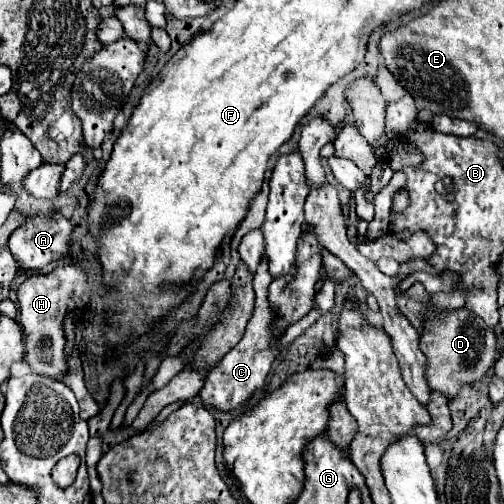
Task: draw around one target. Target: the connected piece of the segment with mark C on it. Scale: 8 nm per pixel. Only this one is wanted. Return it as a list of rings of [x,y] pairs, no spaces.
[[[263,256],[263,262],[261,262],[259,270],[255,272],[255,280],[253,280],[255,312],[253,312],[251,320],[247,322],[247,328],[245,328],[245,334],[243,334],[241,342],[229,354],[225,354],[221,364],[217,364],[211,370],[211,374],[207,376],[205,384],[199,392],[199,398],[205,406],[213,406],[219,412],[231,412],[231,410],[243,406],[253,396],[255,390],[263,388],[265,378],[271,370],[271,362],[277,356],[277,350],[275,350],[275,338],[277,336],[271,336],[271,330],[269,330],[269,324],[271,324],[271,318],[273,318],[273,312],[271,312],[269,302],[267,302],[269,282],[271,282],[271,274],[267,270],[267,258]]]

